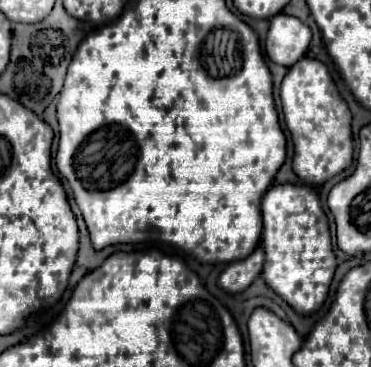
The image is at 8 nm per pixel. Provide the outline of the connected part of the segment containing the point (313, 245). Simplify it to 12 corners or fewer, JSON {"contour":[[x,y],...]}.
{"contour":[[319,195],[261,203],[265,283],[297,313],[327,297],[337,259]]}

